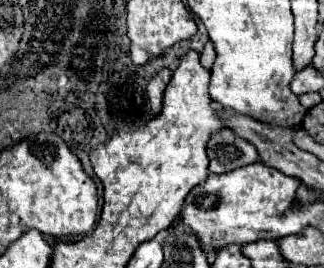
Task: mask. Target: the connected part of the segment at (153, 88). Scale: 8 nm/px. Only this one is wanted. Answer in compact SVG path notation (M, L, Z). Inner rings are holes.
M161 70L149 84L147 84L147 96L149 96L149 102L151 102L151 110L153 114L159 114L159 110L163 108L163 94L165 94L165 88L171 80L171 72L169 70Z

